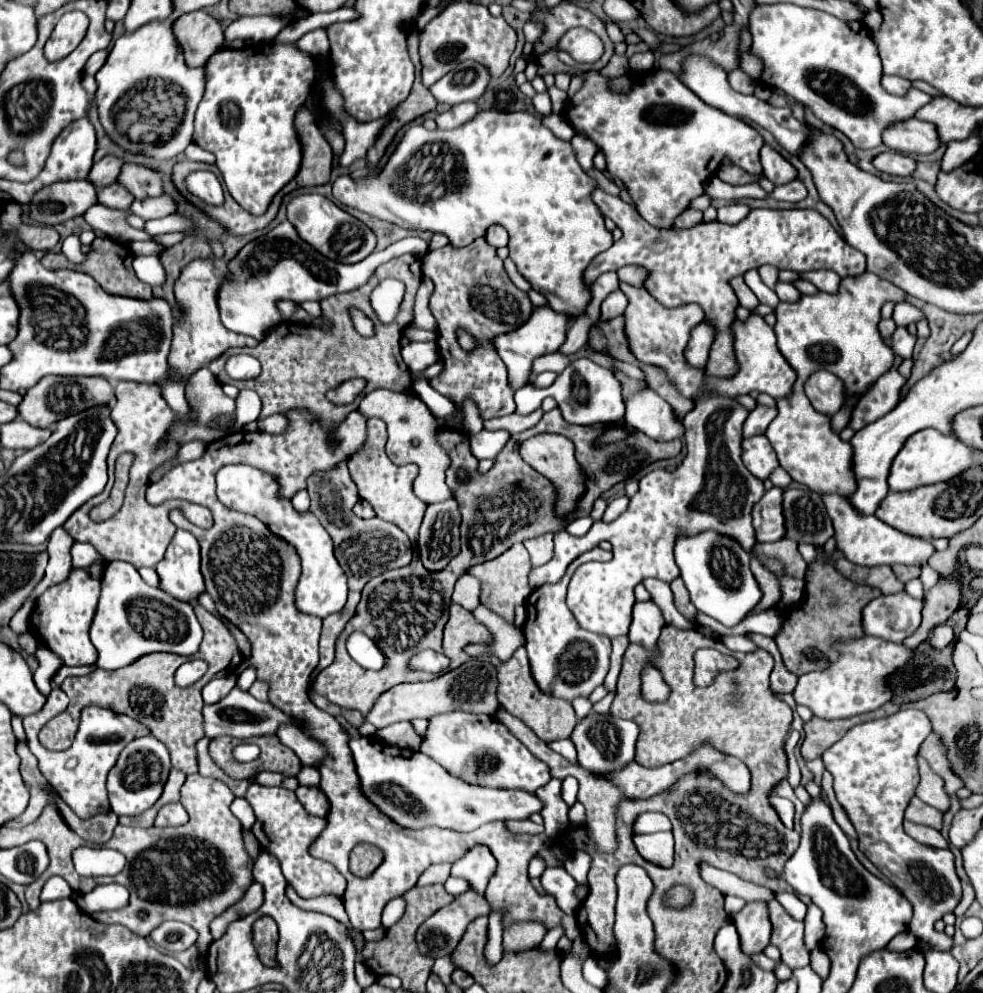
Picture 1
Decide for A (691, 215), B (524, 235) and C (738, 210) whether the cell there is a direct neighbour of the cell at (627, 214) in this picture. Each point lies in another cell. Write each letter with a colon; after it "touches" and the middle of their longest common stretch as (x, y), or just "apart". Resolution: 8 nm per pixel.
A: touches (687, 227)
B: touches (590, 262)
C: touches (733, 224)

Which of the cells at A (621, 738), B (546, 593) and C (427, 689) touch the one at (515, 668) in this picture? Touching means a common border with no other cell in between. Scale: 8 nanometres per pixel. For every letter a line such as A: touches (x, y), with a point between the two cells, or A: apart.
A: touches (573, 729)
B: touches (537, 683)
C: touches (497, 685)

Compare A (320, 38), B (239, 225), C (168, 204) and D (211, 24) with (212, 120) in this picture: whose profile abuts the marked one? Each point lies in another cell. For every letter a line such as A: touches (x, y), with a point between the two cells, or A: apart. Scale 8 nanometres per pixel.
A: touches (306, 51)
B: touches (250, 212)
C: apart
D: touches (211, 56)

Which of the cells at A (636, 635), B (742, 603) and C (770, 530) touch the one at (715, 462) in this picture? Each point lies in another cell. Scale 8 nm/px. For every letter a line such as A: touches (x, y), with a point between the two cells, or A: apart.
A: touches (631, 618)
B: touches (704, 532)
C: touches (752, 516)

